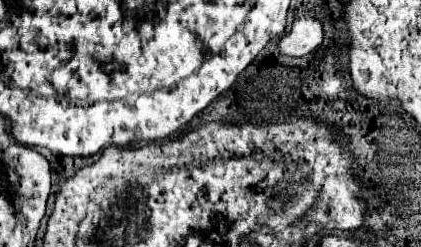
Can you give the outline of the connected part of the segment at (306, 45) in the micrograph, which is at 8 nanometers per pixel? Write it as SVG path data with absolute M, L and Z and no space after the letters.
M300 17L294 21L290 33L286 33L280 39L278 49L280 53L290 57L304 57L316 47L320 47L322 41L324 41L322 23L314 17Z

